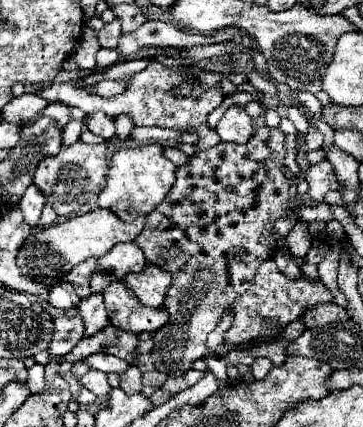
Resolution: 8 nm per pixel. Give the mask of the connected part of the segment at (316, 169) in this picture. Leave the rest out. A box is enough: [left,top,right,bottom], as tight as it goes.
[301,159,343,203]

